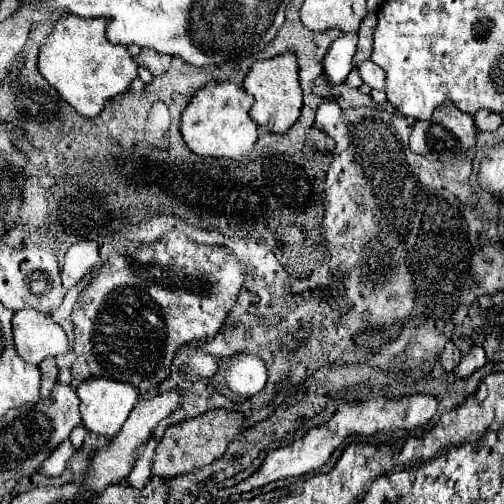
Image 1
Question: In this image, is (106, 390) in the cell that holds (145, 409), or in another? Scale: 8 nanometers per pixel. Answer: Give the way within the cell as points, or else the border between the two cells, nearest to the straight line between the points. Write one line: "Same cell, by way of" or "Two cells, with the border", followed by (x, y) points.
Two cells, with the border (110, 440), (113, 440), (119, 434), (129, 413), (133, 410), (139, 399)

